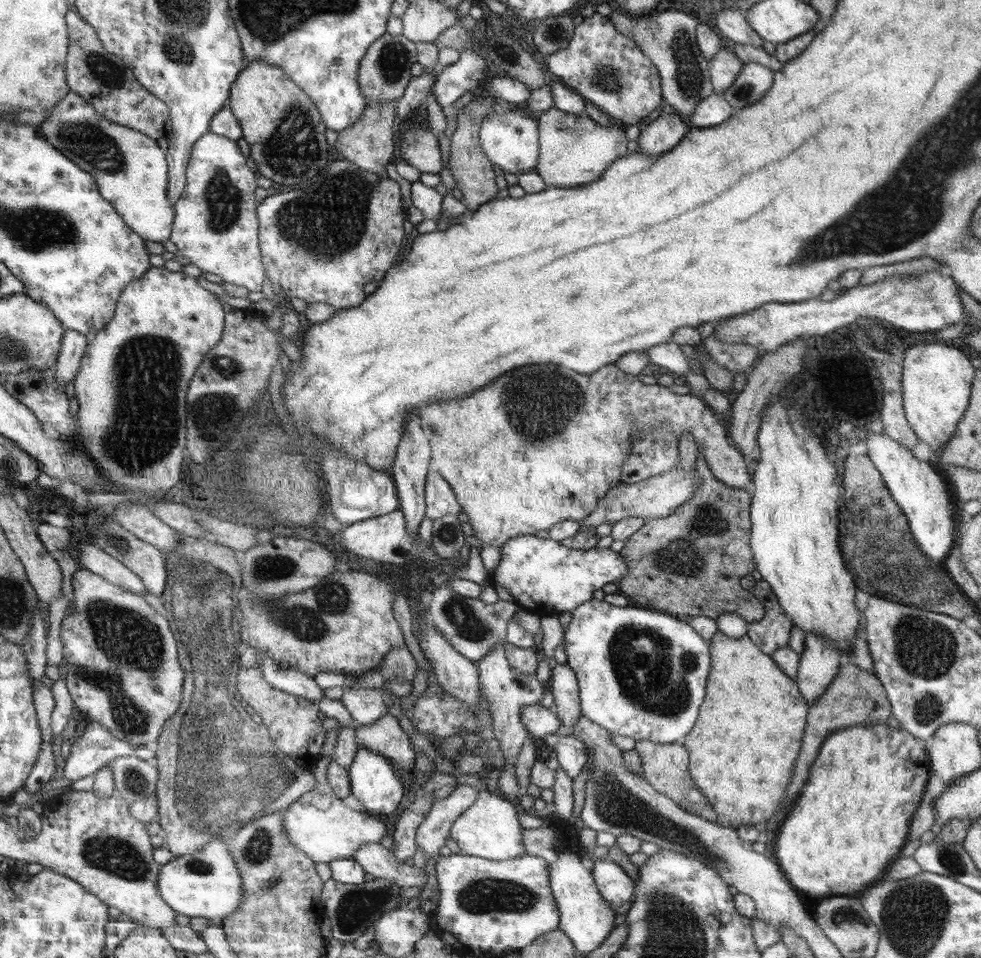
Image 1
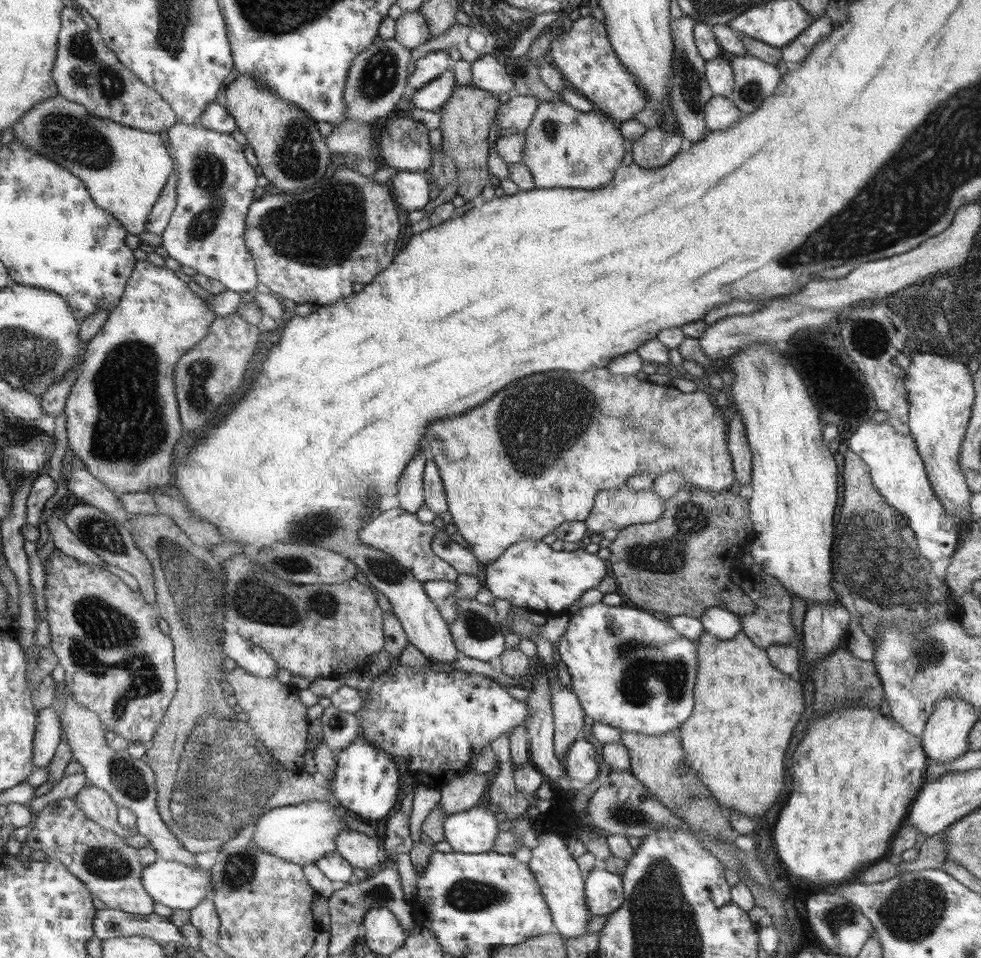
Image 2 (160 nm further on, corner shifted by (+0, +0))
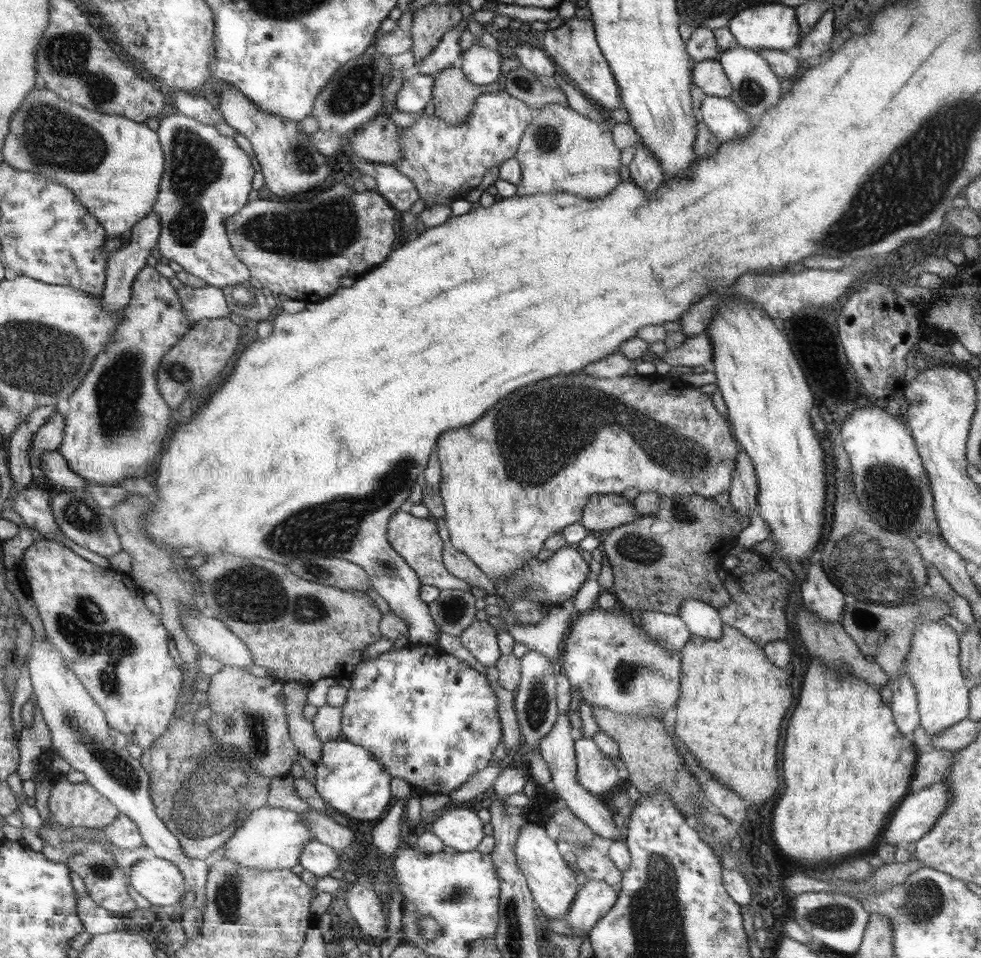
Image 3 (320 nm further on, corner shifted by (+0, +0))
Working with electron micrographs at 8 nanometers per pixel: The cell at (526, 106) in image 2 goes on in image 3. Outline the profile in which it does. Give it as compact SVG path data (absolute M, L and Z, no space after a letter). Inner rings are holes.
M505 91L478 97L470 118L460 126L446 124L438 116L422 112L412 126L402 128L398 139L401 159L391 165L415 184L421 205L450 205L476 189L488 170L516 156L535 113L536 110Z

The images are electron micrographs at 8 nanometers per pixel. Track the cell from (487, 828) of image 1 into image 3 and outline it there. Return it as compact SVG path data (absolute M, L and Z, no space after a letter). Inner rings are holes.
M456 807L444 810L429 829L442 839L446 846L455 848L458 853L476 851L476 846L484 838L484 824L474 810Z

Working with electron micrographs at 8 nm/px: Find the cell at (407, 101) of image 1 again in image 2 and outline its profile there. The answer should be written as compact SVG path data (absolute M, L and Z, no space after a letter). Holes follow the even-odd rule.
M438 49L431 54L416 61L416 70L408 76L407 85L414 94L422 86L430 84L432 80L444 75L454 66L454 61L450 58L448 51Z

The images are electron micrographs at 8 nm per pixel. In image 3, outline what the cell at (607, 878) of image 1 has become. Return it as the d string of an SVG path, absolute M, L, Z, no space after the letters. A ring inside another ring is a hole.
M588 880L578 889L566 920L574 930L589 932L617 902L618 889L602 880Z

